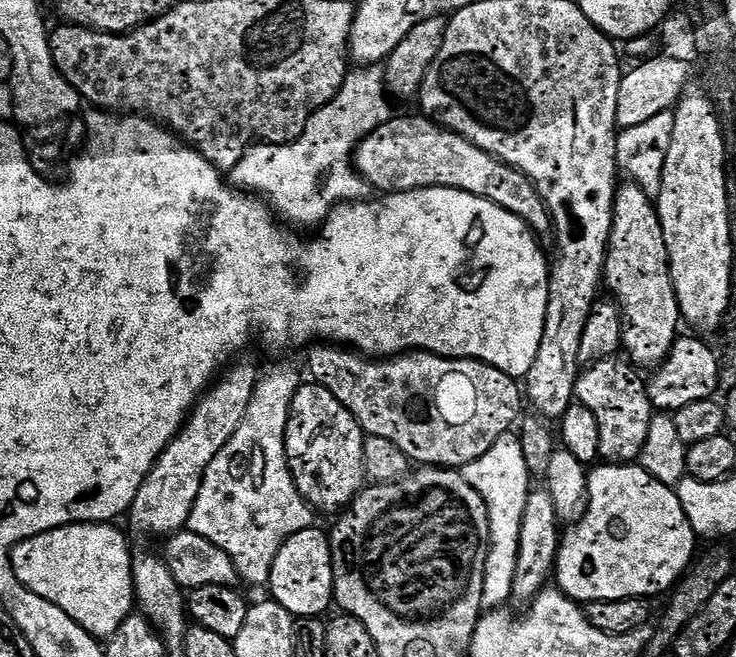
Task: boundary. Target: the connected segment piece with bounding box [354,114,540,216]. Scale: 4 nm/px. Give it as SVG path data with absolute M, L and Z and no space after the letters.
M423 114L400 116L385 124L384 121L377 123L376 128L355 145L354 168L373 189L381 188L384 194L409 192L414 188L460 188L475 196L493 200L511 212L532 212L532 216L536 216L536 202L540 199L534 184L524 173Z

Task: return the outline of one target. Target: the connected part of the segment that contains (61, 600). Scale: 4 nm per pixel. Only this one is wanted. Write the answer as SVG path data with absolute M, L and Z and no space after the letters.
M108 522L67 524L13 544L10 572L18 582L22 582L24 588L29 588L46 602L66 610L66 614L70 614L70 618L74 618L74 622L78 622L78 626L85 628L91 636L109 638L122 626L123 620L134 612L133 557L132 552L127 556L120 552L120 540L116 540L116 530L108 532Z

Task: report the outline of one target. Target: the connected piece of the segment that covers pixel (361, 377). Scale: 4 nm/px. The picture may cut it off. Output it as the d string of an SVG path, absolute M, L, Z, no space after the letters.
M332 342L317 344L320 344L317 348L306 352L307 375L324 386L354 416L368 436L389 439L409 461L445 466L466 465L479 459L489 449L488 435L496 423L512 426L520 412L521 385L502 370L480 360L461 360L435 356L433 352L423 350L408 350L387 362L367 364L364 361L367 359L359 351Z

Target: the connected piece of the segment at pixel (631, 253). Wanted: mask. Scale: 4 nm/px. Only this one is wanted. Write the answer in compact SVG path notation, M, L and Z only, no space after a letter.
M628 182L626 186L621 185L616 191L603 281L607 291L614 294L622 308L622 320L624 322L622 344L629 354L629 356L627 355L629 361L635 367L650 368L649 370L657 369L671 351L680 330L678 324L680 325L682 319L667 272L665 242L655 203L649 199L644 189L635 182Z

